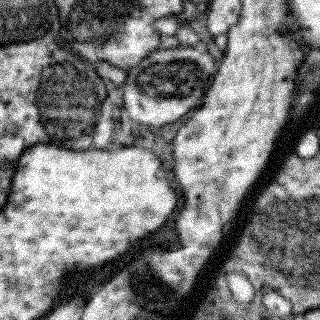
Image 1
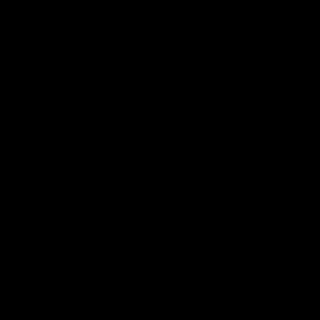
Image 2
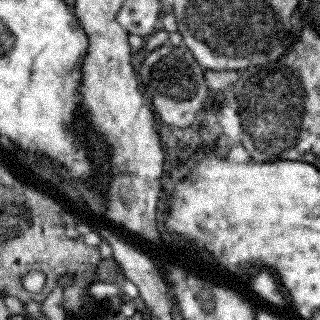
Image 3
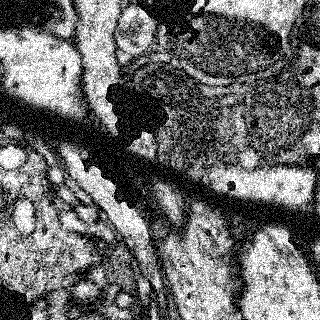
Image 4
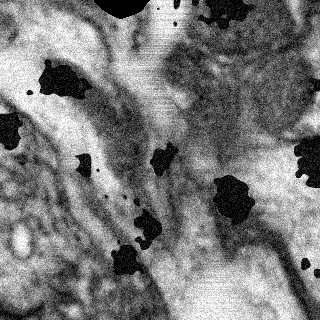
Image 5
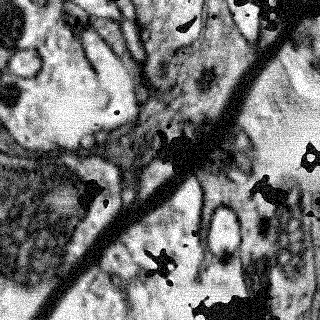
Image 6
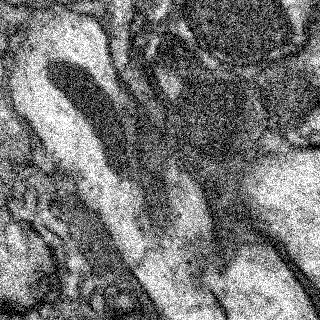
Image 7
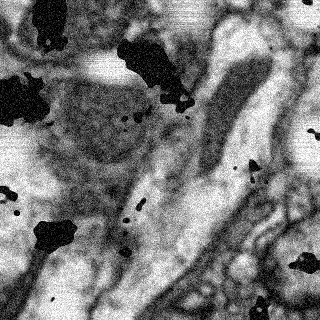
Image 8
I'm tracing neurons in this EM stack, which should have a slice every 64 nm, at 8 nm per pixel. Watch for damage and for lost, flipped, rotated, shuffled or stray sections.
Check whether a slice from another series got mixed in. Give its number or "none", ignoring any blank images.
6

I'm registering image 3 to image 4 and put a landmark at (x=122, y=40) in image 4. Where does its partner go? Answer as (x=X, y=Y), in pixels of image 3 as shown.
(x=131, y=20)

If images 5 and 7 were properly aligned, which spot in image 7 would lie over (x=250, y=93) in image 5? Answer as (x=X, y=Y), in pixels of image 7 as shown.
(x=251, y=93)

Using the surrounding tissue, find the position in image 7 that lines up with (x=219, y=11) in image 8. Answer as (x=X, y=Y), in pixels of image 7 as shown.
(x=101, y=17)

